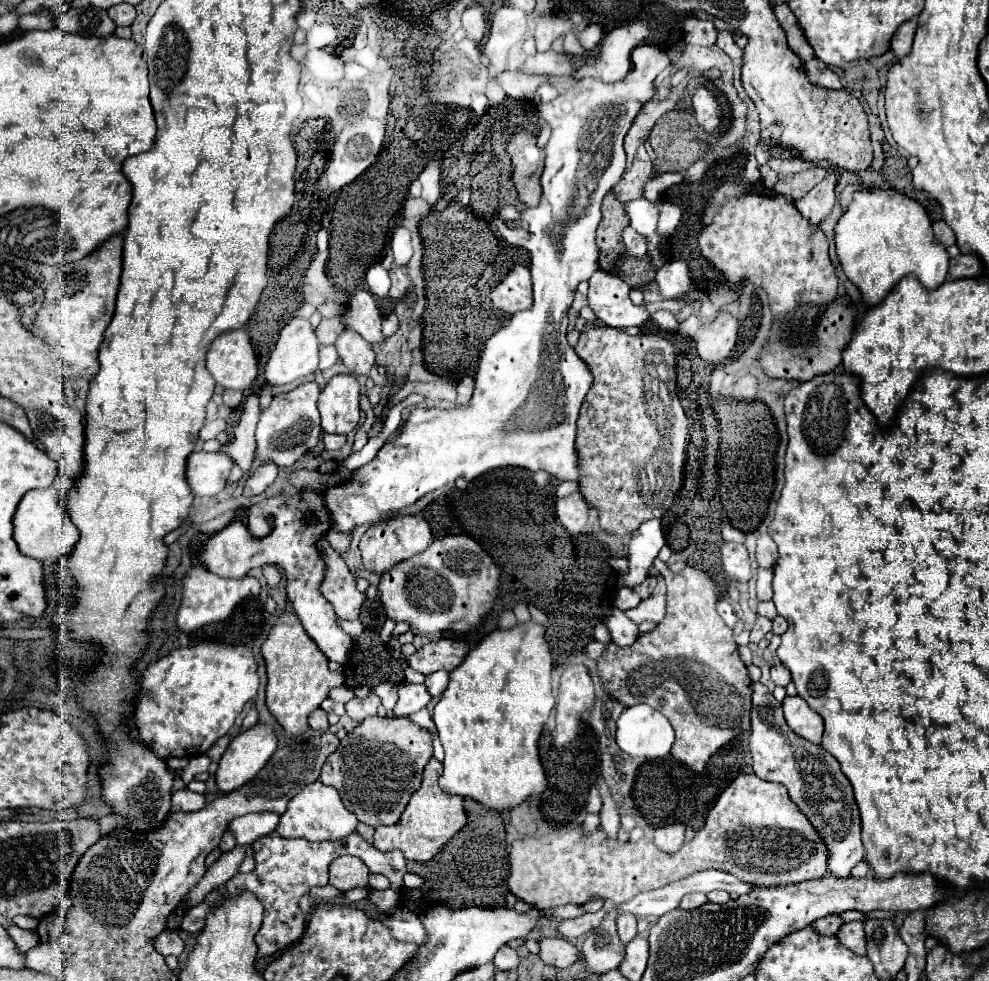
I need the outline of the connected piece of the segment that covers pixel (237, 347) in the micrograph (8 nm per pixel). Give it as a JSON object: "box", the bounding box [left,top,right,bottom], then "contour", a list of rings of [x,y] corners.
{"box":[206,328,258,388],"contour":[[[240,328],[220,334],[206,352],[206,370],[224,388],[250,386],[258,376],[258,360],[248,332]]]}

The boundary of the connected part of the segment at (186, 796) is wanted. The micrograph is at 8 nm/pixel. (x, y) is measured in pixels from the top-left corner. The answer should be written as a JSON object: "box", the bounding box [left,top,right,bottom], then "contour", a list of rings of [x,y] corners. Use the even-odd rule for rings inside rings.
{"box":[172,788,206,812],"contour":[[[188,788],[172,794],[172,812],[198,812],[206,806],[204,796],[190,792]]]}

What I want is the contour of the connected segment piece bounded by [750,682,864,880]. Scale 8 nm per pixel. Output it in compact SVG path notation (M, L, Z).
M754 684L752 694L752 732L750 752L754 774L762 780L782 782L788 788L792 802L810 820L818 836L828 848L828 872L836 878L848 878L850 870L862 862L864 850L860 840L860 814L854 802L852 786L840 772L840 764L822 750L802 738L782 738L778 724L782 724L782 704L772 696L764 684Z

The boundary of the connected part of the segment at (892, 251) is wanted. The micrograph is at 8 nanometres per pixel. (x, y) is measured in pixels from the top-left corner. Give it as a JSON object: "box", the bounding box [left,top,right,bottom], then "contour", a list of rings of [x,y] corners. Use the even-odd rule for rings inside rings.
{"box":[836,192,948,308],"contour":[[[856,192],[846,214],[836,224],[836,254],[846,278],[860,290],[866,308],[878,306],[906,276],[914,276],[926,290],[936,290],[948,272],[946,248],[934,238],[926,210],[898,192]]]}

